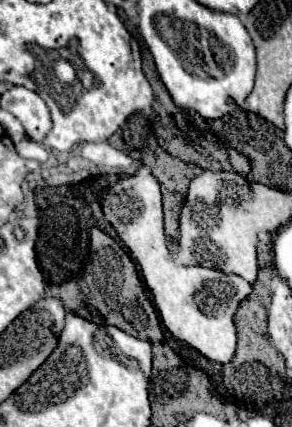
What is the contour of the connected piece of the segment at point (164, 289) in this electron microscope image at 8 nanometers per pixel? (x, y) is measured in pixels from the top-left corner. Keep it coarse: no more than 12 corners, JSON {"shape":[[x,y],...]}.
{"shape":[[147,166],[103,200],[161,322],[205,358],[235,356],[241,276],[173,262]]}

